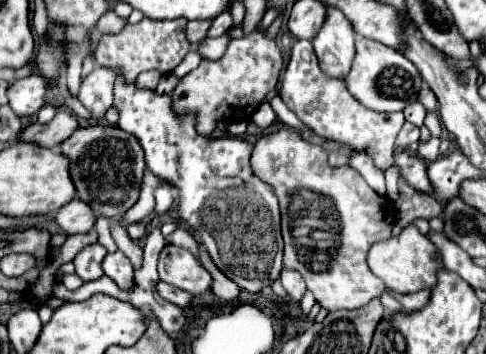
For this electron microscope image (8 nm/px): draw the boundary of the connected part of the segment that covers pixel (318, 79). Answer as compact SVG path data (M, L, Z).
M297 40L293 44L291 60L281 80L279 96L287 104L287 108L295 112L297 118L317 136L351 144L353 148L373 156L375 166L381 170L387 170L389 166L393 166L395 138L401 126L405 124L403 112L373 112L363 104L359 104L349 94L343 80L325 76L325 72L321 72L317 56L313 52L313 44L309 40Z

